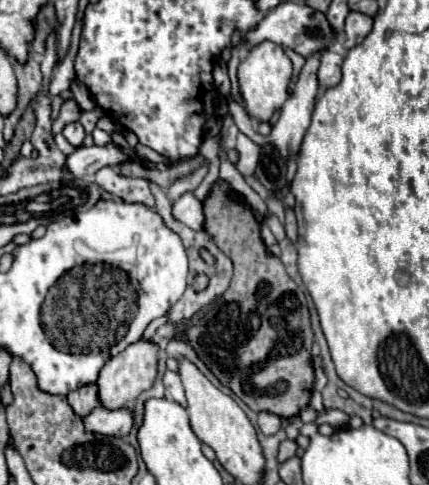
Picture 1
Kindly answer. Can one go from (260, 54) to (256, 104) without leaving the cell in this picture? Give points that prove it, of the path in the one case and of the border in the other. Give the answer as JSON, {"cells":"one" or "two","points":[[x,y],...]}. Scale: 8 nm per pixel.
{"cells":"one","points":[[257,79]]}

